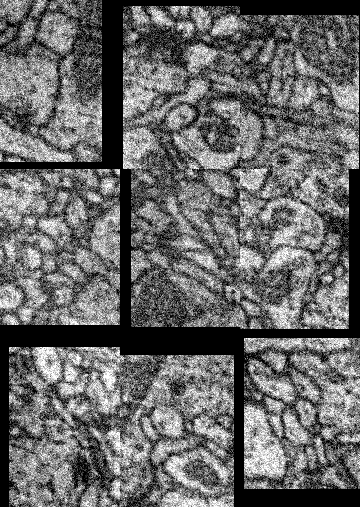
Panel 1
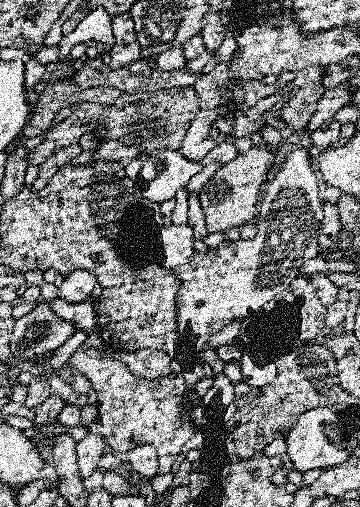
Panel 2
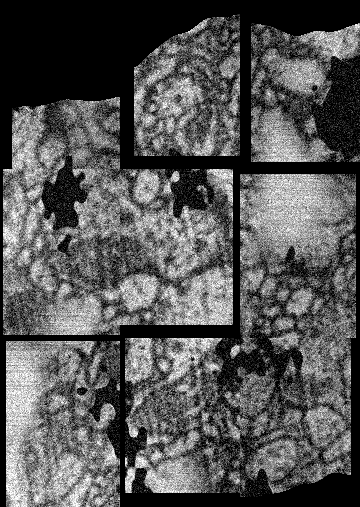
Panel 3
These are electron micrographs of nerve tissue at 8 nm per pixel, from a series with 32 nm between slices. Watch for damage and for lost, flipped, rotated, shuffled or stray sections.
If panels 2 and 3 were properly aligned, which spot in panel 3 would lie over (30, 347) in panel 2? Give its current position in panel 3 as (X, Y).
(206, 124)

